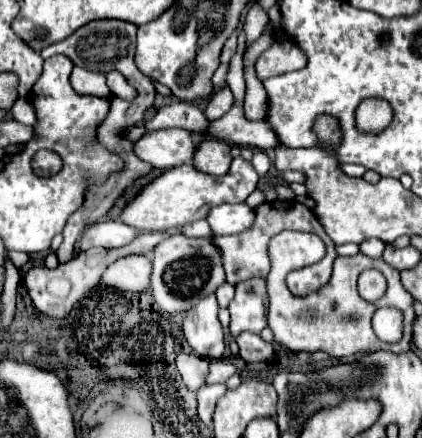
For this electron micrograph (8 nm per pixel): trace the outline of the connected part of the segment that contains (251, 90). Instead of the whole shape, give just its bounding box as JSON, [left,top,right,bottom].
[244,36,270,120]

